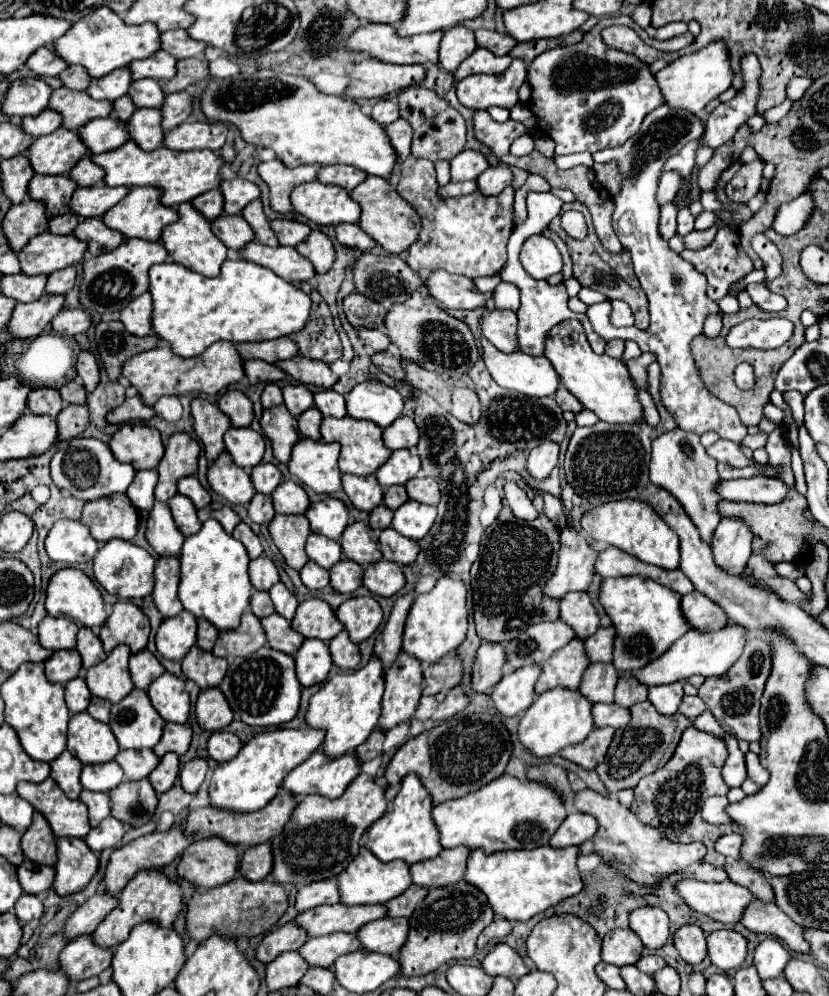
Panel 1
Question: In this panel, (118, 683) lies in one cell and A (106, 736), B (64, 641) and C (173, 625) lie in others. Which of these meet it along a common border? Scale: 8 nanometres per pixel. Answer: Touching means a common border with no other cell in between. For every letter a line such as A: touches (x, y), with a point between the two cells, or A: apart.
A: apart
B: apart
C: apart

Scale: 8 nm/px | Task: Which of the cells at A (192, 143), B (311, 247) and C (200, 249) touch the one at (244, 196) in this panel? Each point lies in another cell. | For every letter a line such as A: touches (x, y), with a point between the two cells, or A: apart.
A: apart
B: apart
C: apart

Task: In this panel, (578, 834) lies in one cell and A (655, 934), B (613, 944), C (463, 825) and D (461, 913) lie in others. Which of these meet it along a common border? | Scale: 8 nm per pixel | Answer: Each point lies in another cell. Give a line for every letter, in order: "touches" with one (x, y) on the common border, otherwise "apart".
A: apart
B: apart
C: touches (557, 828)
D: apart

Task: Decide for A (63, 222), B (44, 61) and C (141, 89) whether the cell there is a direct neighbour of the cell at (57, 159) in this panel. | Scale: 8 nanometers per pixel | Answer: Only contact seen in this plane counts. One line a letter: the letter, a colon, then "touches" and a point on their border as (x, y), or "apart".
A: apart
B: apart
C: apart

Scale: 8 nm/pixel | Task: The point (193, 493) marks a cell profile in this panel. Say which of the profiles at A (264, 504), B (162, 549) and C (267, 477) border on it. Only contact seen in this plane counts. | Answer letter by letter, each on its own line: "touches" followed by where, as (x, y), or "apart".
A: apart
B: apart
C: apart

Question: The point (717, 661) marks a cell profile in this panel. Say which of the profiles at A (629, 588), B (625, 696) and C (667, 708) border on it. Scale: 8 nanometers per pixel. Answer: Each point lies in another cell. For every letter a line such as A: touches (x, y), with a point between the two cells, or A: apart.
A: touches (662, 653)
B: touches (637, 680)
C: touches (665, 683)

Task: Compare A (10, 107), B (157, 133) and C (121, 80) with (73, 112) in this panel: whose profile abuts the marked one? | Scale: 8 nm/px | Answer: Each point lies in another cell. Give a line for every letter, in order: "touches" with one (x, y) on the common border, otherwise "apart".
A: touches (49, 98)
B: apart
C: touches (97, 99)

